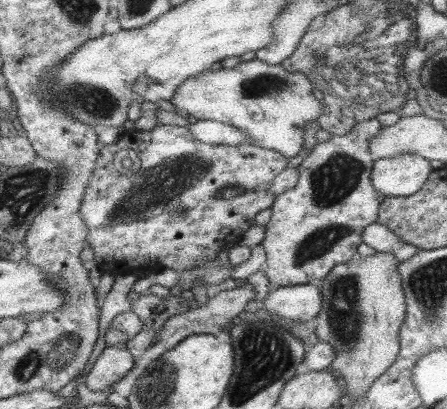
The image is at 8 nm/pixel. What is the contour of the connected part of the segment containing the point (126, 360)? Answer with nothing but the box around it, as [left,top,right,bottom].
[85,346,133,392]

